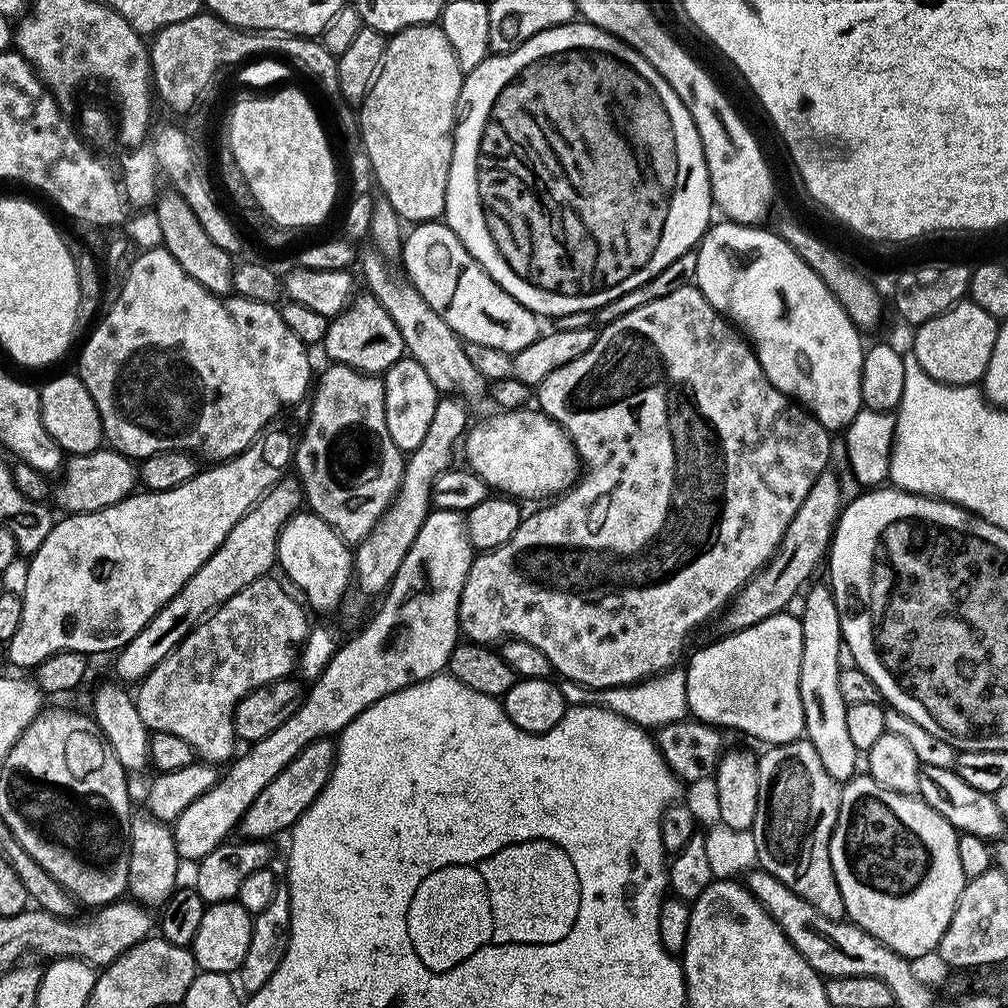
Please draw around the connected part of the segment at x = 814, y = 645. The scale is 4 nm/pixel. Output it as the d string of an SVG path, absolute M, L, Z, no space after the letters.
M813 583L805 593L804 610L800 612L802 624L802 662L800 666L799 688L804 706L805 735L822 759L827 773L841 784L855 776L860 753L851 741L847 731L847 704L842 698L838 683L840 666L838 654L844 651L841 634L841 619L838 618L837 604L832 589L827 584Z

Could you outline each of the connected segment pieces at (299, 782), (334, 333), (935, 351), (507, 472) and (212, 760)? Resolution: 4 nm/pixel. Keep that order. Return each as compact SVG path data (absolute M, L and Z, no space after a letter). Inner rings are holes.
M331 739L315 740L305 746L298 758L294 758L294 762L290 762L290 766L286 766L282 774L278 774L278 778L274 778L270 786L266 786L262 794L258 794L258 798L254 798L242 821L244 836L270 838L268 836L276 836L279 832L287 833L298 822L301 814L312 805L314 798L322 794L335 761L336 744Z
M369 292L359 293L348 308L329 321L326 338L323 339L321 347L329 361L350 365L368 375L379 376L406 354L398 326L379 304L378 299Z
M965 298L938 318L930 318L930 322L919 325L920 336L913 338L910 352L918 358L918 366L940 384L976 386L983 381L986 366L990 366L997 327L998 321L986 314L982 306Z
M525 406L513 412L500 410L495 414L497 416L481 424L473 423L462 441L467 467L478 473L489 489L521 501L543 501L559 497L576 483L582 472L576 448L571 438L546 413Z
M276 578L255 580L250 582L250 586L238 590L234 598L227 600L212 615L205 616L180 643L180 647L158 662L152 673L140 681L134 699L144 725L152 732L169 732L178 734L178 738L186 738L193 753L213 766L231 761L238 745L234 726L238 702L263 684L274 684L277 680L285 679L291 673L288 671L297 667L300 649L310 631L308 616L304 611L305 605L293 602L282 591Z

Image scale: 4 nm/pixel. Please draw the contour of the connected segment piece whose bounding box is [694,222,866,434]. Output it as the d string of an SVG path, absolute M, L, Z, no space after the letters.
M716 222L709 227L708 231L704 233L704 239L700 241L695 249L695 254L698 258L698 270L694 281L695 287L700 289L702 295L710 302L710 306L714 306L725 320L731 322L743 333L748 343L752 345L752 351L755 352L758 362L766 374L766 378L770 378L770 382L775 388L782 390L786 395L792 397L797 404L807 408L816 421L823 428L828 429L829 433L836 434L848 428L850 422L854 422L854 418L859 414L862 407L860 403L860 395L862 394L862 362L864 361L866 344L860 341L860 336L862 336L861 329L857 328L855 322L848 317L846 310L838 302L838 298L834 298L834 294L826 286L826 282L822 282L822 278L818 278L818 274L814 274L814 270L810 270L810 266L806 266L806 262L802 262L799 254L779 234L775 231L767 232L767 227L764 226L749 226L731 222L720 223L724 224Z

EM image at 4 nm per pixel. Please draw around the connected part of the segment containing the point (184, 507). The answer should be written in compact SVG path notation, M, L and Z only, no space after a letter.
M265 431L249 448L242 450L231 460L213 463L208 466L212 468L206 469L205 472L204 469L197 471L196 476L190 478L190 482L182 482L182 486L174 486L174 490L162 490L161 492L140 490L124 500L114 502L114 506L106 506L102 510L94 510L93 512L73 512L65 515L63 517L65 520L57 519L53 523L50 534L46 534L46 542L42 542L42 546L38 546L38 550L31 553L29 560L32 561L28 564L28 573L24 576L24 588L22 587L24 598L22 602L22 626L18 626L18 634L14 634L14 638L7 641L6 644L9 662L17 664L20 668L32 670L39 666L43 660L59 652L83 652L85 654L109 652L109 654L112 654L126 647L148 625L150 618L154 618L154 614L158 614L158 610L162 610L162 606L166 606L166 602L170 602L170 598L174 598L174 594L178 594L178 590L182 590L182 586L186 586L189 578L208 561L210 554L214 554L214 550L218 550L222 546L226 534L230 534L230 530L234 530L234 526L238 526L240 519L277 482L285 479L287 472L284 471L287 468L289 471L294 460L294 452L290 444L288 448L288 440L282 433L272 431Z

